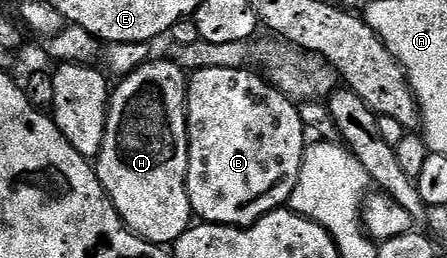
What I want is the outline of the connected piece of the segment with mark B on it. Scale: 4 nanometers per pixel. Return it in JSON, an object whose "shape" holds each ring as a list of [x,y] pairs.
{"shape":[[[199,68],[190,73],[187,85],[187,141],[189,142],[189,166],[187,167],[187,193],[191,203],[191,211],[200,221],[209,224],[233,224],[246,226],[256,224],[265,214],[274,212],[288,203],[297,186],[297,178],[303,165],[303,150],[309,143],[308,133],[301,118],[296,101],[267,83],[258,71],[245,68]]]}

